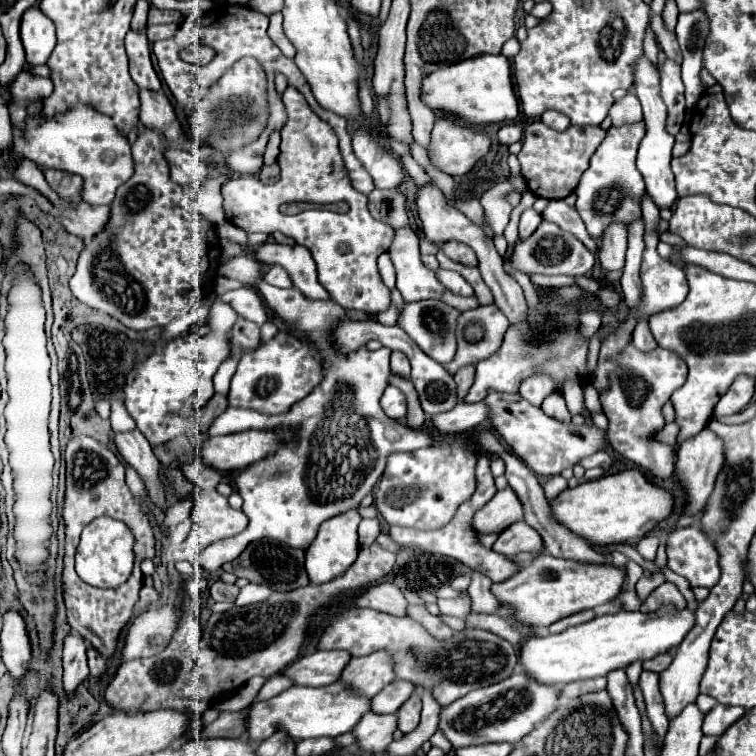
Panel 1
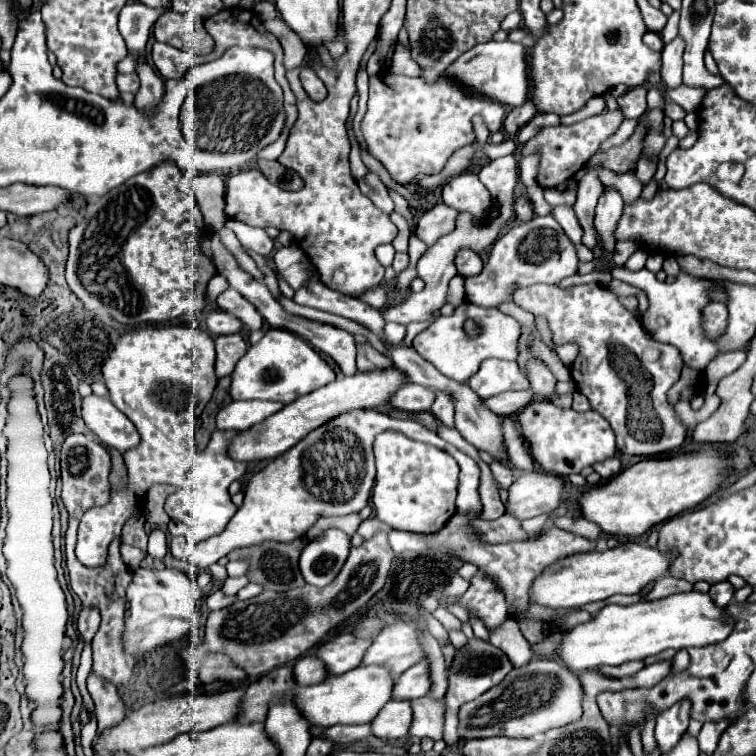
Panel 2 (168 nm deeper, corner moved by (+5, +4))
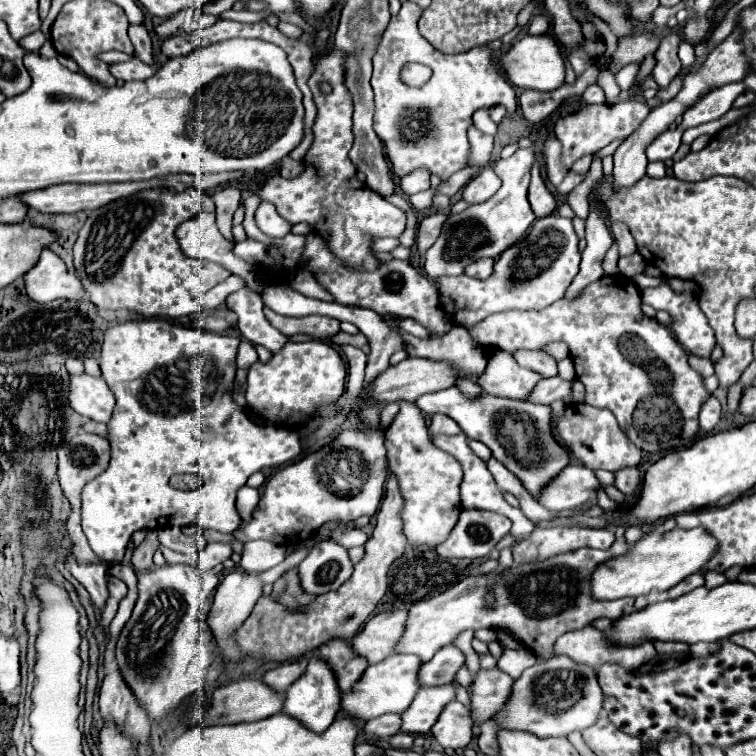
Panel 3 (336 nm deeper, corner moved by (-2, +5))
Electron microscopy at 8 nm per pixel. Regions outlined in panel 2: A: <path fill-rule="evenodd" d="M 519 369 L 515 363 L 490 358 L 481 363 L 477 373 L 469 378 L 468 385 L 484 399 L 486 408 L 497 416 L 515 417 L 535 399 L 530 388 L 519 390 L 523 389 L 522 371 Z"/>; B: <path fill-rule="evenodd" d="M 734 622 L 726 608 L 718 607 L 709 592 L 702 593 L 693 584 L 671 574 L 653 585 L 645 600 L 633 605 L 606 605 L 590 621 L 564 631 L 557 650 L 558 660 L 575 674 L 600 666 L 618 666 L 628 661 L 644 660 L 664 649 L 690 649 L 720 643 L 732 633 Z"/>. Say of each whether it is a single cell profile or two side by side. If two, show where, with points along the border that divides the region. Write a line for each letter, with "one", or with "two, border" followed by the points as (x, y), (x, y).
A: two, border (519, 390), (506, 390), (489, 396), (484, 400)
B: two, border (694, 588), (683, 592), (674, 592), (662, 598), (645, 600)

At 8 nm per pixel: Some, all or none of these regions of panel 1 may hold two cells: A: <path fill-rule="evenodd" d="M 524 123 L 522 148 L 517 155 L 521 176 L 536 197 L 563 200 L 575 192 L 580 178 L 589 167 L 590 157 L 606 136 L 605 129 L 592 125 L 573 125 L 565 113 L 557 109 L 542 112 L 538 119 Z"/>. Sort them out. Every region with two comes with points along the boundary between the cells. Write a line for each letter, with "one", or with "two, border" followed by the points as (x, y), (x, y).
A: two, border (538, 119), (556, 130), (563, 130), (570, 124)

